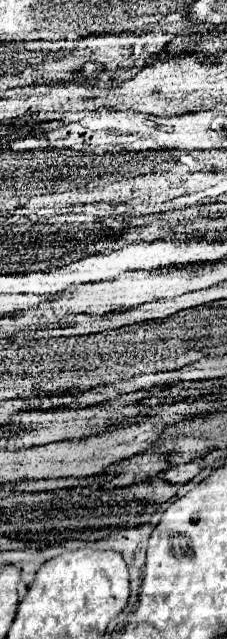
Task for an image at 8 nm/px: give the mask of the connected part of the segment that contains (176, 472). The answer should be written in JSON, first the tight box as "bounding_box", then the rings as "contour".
{"bounding_box":[160,461,202,483],"contour":[[[190,461],[190,463],[184,463],[184,465],[172,465],[170,469],[166,469],[160,477],[166,479],[168,483],[186,483],[188,479],[192,479],[198,471],[202,469],[200,461]]]}

